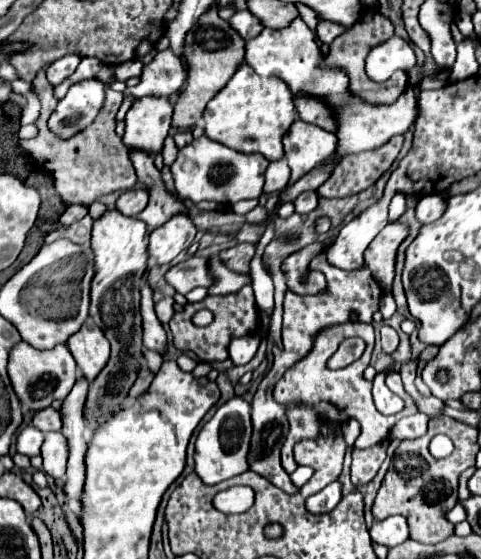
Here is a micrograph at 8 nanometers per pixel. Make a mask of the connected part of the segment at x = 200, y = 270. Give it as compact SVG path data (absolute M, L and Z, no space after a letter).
M193 256L171 268L167 280L177 288L179 294L187 294L197 286L209 288L211 284L215 284L213 274L209 274L209 258L201 258L201 256Z

